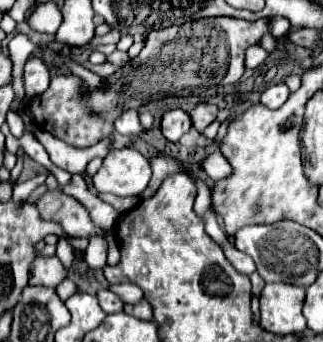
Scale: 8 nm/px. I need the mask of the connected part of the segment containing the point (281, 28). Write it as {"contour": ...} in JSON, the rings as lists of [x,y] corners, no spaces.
{"contour":[[[273,16],[270,23],[272,34],[277,39],[284,39],[290,29],[289,21],[280,16]]]}

